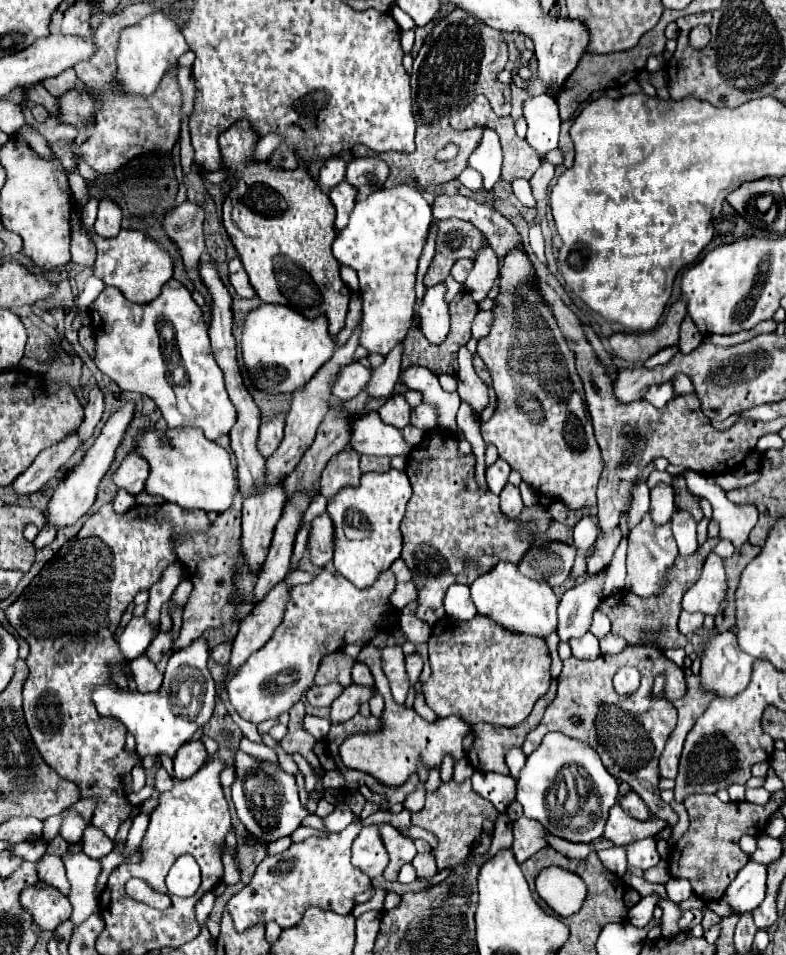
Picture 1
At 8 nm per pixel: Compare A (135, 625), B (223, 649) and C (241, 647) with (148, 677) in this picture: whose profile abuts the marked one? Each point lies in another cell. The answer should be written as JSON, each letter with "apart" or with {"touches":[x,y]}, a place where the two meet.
{"A":{"touches":[136,658]},"B":"apart","C":"apart"}

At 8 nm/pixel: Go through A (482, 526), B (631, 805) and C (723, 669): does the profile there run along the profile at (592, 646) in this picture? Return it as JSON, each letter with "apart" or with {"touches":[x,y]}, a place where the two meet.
{"A":"apart","B":"apart","C":"apart"}

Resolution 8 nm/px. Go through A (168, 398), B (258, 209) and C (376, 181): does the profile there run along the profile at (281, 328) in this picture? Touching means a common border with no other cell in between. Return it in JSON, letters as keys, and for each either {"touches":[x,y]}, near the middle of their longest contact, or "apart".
{"A":"apart","B":{"touches":[304,315]},"C":"apart"}

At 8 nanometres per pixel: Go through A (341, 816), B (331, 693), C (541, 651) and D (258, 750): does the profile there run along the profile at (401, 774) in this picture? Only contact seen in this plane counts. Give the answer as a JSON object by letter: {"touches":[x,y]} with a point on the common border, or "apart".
{"A":"apart","B":"apart","C":{"touches":[457,717]},"D":"apart"}

